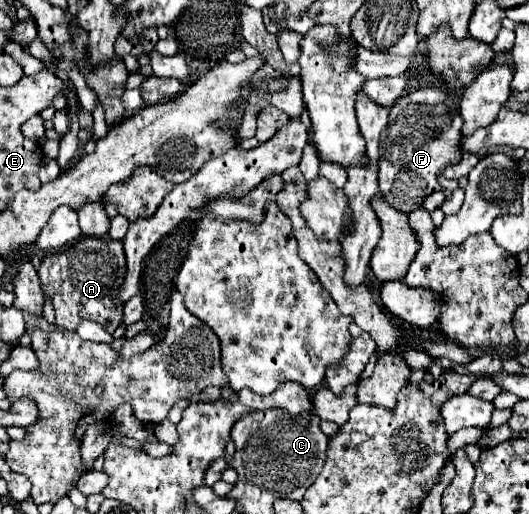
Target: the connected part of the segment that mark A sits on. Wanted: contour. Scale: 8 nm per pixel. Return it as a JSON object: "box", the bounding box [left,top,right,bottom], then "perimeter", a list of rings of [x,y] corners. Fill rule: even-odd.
{"box":[38,238,126,332],"perimeter":[[[80,238],[76,244],[56,254],[46,254],[38,276],[44,292],[50,296],[56,312],[56,324],[76,330],[82,320],[98,322],[106,332],[114,332],[122,320],[122,306],[114,304],[126,274],[126,258],[120,240]]]}

